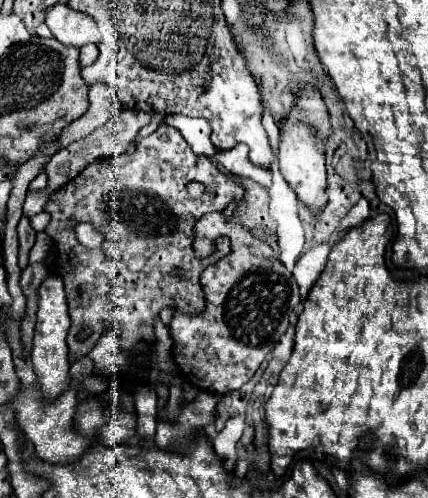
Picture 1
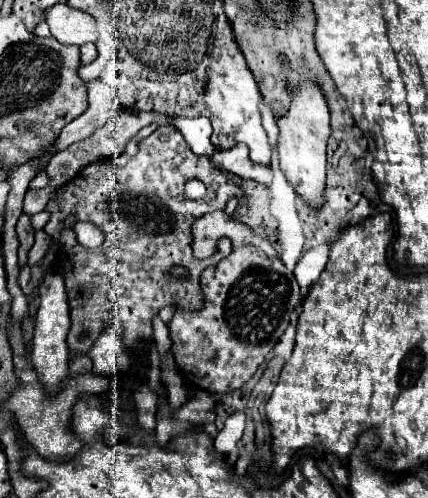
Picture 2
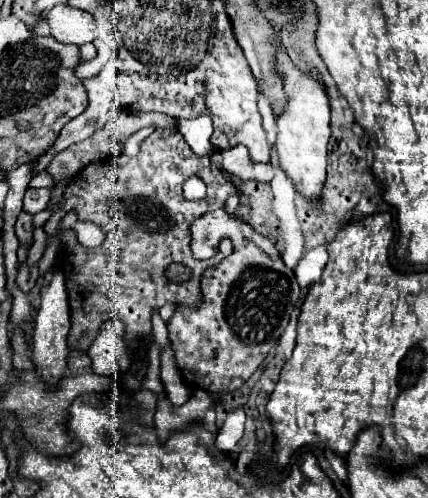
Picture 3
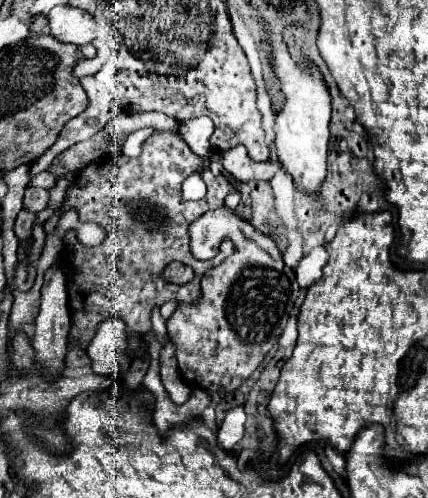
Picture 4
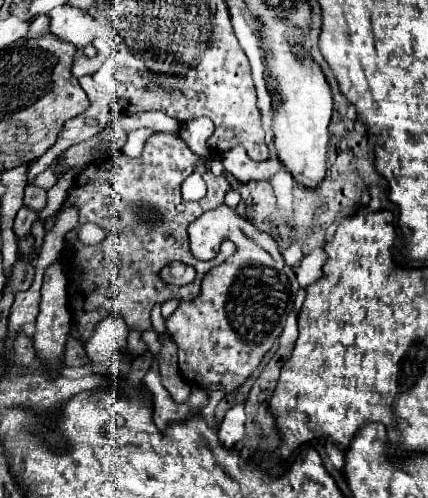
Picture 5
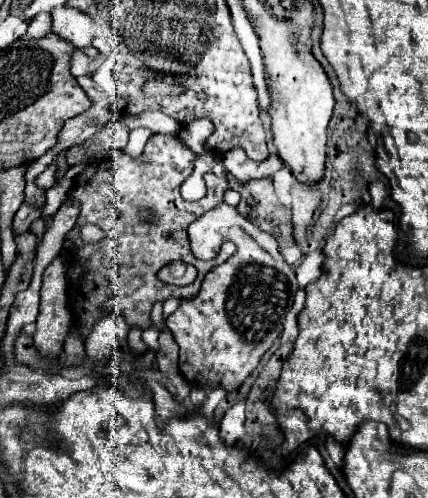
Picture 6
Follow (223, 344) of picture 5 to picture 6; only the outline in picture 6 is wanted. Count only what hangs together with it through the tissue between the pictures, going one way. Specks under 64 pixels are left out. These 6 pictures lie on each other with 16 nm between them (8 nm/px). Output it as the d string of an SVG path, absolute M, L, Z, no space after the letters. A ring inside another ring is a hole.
M220 204L218 208L208 210L200 220L192 222L188 228L190 234L190 248L192 254L198 258L214 258L222 242L232 240L236 244L236 252L220 266L212 268L204 280L202 290L190 302L182 302L174 314L166 318L166 328L172 332L178 348L180 348L180 372L186 380L202 380L200 384L208 388L224 388L226 392L236 390L258 366L264 352L276 342L284 328L284 314L292 308L298 282L294 270L284 262L282 254L278 252L276 240L262 232L254 222L244 218L236 212L236 208L228 204Z

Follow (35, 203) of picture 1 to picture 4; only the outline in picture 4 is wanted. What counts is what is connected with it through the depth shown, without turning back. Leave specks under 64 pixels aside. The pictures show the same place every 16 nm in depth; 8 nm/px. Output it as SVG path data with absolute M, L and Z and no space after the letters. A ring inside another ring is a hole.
M26 188L26 196L24 196L24 208L28 208L30 212L40 212L44 210L48 204L48 190L46 188Z

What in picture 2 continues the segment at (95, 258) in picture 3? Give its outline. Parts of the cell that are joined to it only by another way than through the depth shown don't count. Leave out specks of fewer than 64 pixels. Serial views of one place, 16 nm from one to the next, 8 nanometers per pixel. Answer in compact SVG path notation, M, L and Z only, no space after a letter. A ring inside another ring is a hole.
M164 126L152 132L148 138L142 138L138 142L138 152L134 156L120 154L108 160L98 160L88 168L84 168L84 172L80 172L80 176L70 180L56 196L52 196L46 206L52 218L46 224L44 232L58 242L58 250L60 250L54 266L50 264L50 270L62 274L66 284L70 318L72 318L72 326L68 332L70 356L88 354L88 350L94 346L96 338L104 330L104 324L108 322L120 322L124 350L134 350L136 354L146 352L146 348L154 342L152 318L156 312L160 312L160 308L172 304L180 310L200 310L204 302L204 294L200 288L200 274L208 266L218 264L222 258L226 258L232 252L232 244L228 238L222 238L222 250L218 250L214 256L206 260L198 260L192 254L192 224L194 220L198 220L208 212L224 210L232 196L240 200L242 194L244 194L242 188L224 172L220 172L210 162L208 156L196 156L176 128ZM192 178L206 184L206 194L200 200L190 200L184 194L184 184ZM68 216L74 216L78 222L92 222L94 226L98 226L104 232L104 244L94 250L88 250L82 244L78 244L74 230L70 230L64 224ZM134 260L142 260L142 266L138 270L130 268ZM172 266L182 266L184 270L188 270L188 276L186 278L170 276ZM86 330L88 336L80 338L82 332Z

